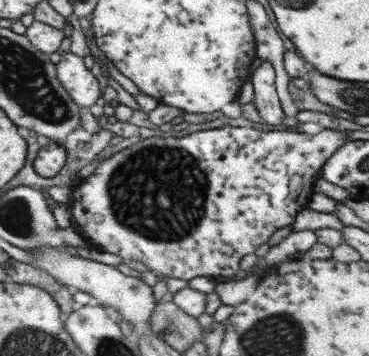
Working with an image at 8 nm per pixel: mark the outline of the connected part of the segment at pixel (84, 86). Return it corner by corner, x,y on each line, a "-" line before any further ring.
72,52
61,55
56,64
56,78
68,90
72,101
84,108
94,105
103,95
103,89
92,71
84,66
84,60
79,55

